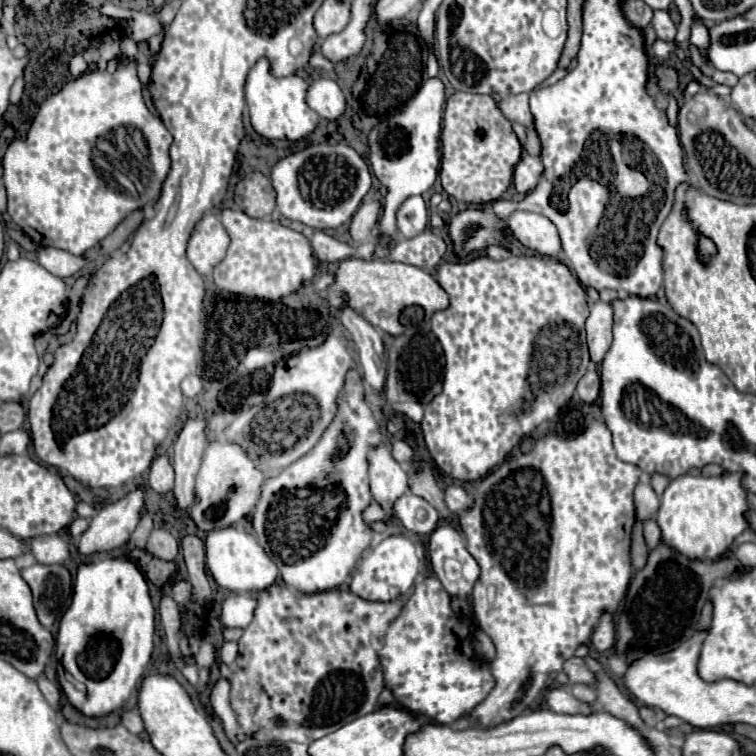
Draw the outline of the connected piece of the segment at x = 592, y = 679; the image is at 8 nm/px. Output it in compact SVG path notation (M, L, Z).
M571 657L571 659L567 659L567 663L563 665L563 671L569 675L569 683L571 683L571 685L575 685L575 683L595 685L595 683L597 683L595 673L589 671L589 667L585 665L585 661L579 659L579 657Z

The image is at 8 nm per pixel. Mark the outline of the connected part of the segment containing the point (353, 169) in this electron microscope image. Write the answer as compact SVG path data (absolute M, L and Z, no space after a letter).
M341 143L309 145L303 151L279 159L271 169L271 181L277 191L277 209L281 215L319 231L349 223L371 189L367 163L355 149Z

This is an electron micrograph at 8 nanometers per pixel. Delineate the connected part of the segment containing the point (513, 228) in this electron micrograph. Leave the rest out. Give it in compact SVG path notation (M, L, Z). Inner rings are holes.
M513 211L507 219L511 235L527 249L533 249L539 255L549 255L557 257L561 243L559 235L555 231L555 225L539 215L539 213L529 213L529 211Z

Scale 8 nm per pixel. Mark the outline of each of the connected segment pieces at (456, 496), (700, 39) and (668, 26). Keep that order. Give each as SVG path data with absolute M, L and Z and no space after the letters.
M449 485L445 489L445 503L447 503L447 509L451 513L461 513L461 511L465 511L471 505L471 497L465 493L463 487Z
M693 17L693 23L691 23L691 35L689 35L689 43L693 47L697 47L697 51L701 53L703 61L709 63L707 59L707 51L709 51L709 45L711 45L711 39L709 39L709 27L701 21L701 17Z
M655 11L653 13L653 27L655 27L655 33L659 39L665 39L665 41L675 41L675 33L677 33L677 27L675 23L671 21L669 13L667 11Z

